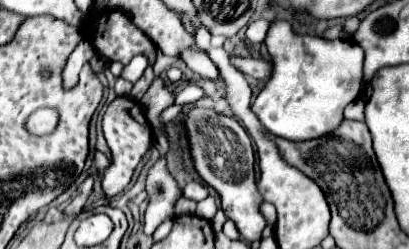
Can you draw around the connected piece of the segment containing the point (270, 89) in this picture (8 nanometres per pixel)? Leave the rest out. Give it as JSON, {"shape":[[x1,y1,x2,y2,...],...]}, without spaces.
{"shape":[[287,21,271,23,265,45,273,69,251,105,261,125,289,141,317,139,333,133,343,121,343,109,359,97,363,83,363,49,343,39,325,41,313,35,297,35]]}

